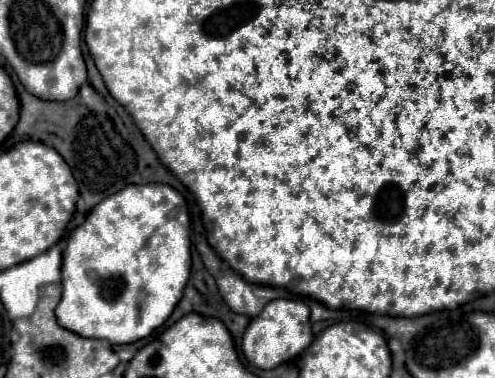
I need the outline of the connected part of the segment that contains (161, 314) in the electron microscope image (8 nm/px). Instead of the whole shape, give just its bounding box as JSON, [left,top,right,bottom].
[56,183,190,345]

